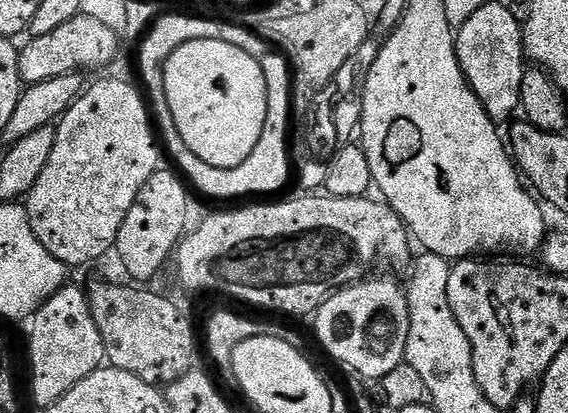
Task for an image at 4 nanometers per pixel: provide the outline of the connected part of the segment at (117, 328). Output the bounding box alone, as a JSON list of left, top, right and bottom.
[88,285,200,387]

